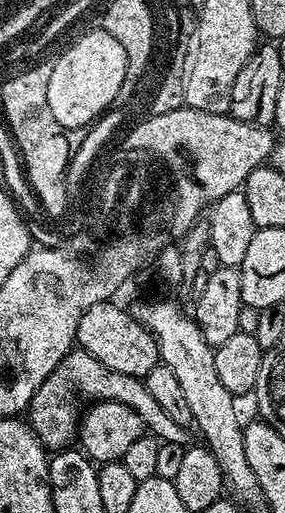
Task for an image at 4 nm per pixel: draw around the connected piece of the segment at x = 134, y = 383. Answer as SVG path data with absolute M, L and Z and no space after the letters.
M70 350L61 358L60 364L53 370L47 383L37 390L35 399L29 407L30 426L44 448L62 450L76 443L81 419L79 399L82 396L87 399L87 402L116 400L129 406L129 410L139 415L146 431L162 443L181 445L188 443L188 429L184 425L173 422L173 418L169 418L169 414L161 410L161 405L153 399L153 394L149 394L146 383L140 377L109 370L109 366L105 366L105 362L97 362L93 354L82 350Z

